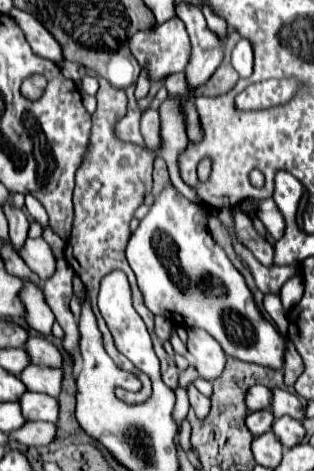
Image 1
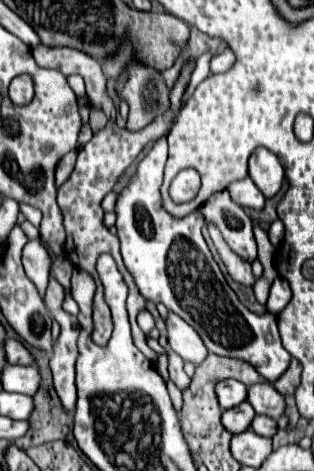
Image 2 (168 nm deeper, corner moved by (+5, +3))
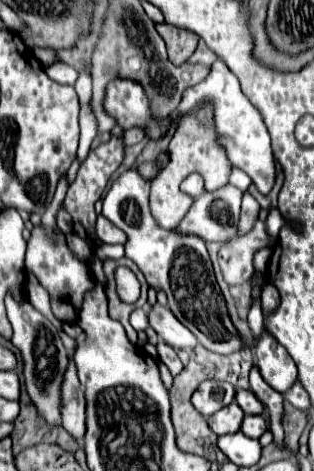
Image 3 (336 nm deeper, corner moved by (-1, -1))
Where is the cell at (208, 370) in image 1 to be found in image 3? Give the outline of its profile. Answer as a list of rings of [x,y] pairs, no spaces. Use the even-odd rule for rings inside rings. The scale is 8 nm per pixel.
[[[156,303],[148,309],[148,323],[150,327],[158,333],[158,337],[162,341],[166,341],[168,345],[172,345],[174,349],[194,349],[196,347],[196,337],[174,317],[174,313]]]

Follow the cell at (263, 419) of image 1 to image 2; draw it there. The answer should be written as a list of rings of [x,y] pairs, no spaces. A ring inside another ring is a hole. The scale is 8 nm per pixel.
[[[244,401],[238,407],[224,411],[224,427],[228,427],[228,431],[232,431],[232,433],[240,433],[252,425],[254,417],[256,417],[256,411],[252,409],[252,405],[248,401]]]

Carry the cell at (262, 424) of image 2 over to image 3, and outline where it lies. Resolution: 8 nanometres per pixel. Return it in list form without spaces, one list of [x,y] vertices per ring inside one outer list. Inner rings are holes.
[[[246,415],[246,417],[242,419],[240,431],[242,431],[246,437],[258,439],[258,437],[266,431],[266,419],[264,419],[262,415]]]

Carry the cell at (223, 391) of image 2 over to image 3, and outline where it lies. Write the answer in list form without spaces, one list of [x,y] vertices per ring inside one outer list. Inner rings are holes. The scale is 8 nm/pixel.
[[[204,381],[196,387],[196,391],[190,397],[190,403],[194,405],[194,409],[208,417],[214,415],[214,411],[226,407],[226,403],[234,401],[234,387],[230,383],[224,381]]]

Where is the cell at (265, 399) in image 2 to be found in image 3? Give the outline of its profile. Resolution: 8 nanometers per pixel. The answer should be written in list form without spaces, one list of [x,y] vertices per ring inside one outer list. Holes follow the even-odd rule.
[[[238,389],[236,395],[234,395],[234,401],[242,407],[242,411],[244,411],[246,415],[262,415],[262,413],[264,413],[262,403],[256,399],[256,395],[254,395],[252,391]]]

